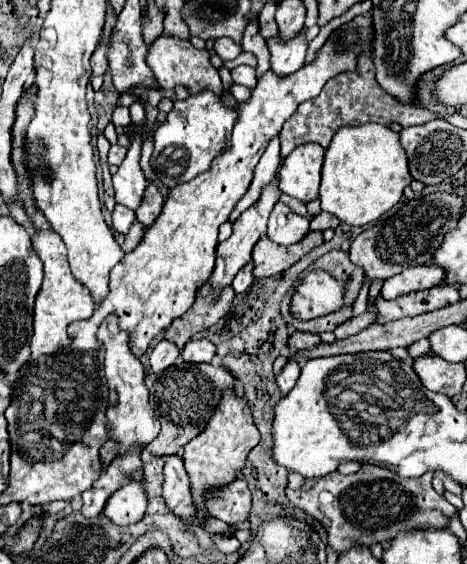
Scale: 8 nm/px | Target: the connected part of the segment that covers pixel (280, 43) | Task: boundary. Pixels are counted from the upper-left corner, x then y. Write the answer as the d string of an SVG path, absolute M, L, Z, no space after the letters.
M302 28L302 32L290 40L282 40L282 38L268 38L268 50L270 50L270 64L272 70L276 74L292 74L296 70L300 70L300 66L304 66L304 58L306 58L306 50L308 50L308 40L306 40L306 30Z

